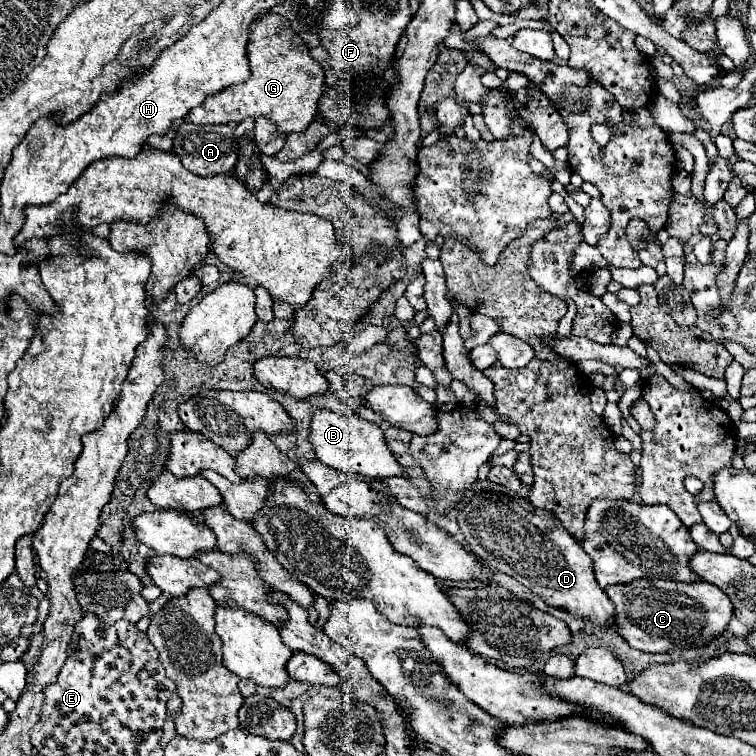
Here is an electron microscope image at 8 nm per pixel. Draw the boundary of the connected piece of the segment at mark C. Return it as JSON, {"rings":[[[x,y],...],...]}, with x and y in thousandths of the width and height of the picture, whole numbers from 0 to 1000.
{"rings":[[[839,767],[802,778],[804,791],[815,804],[812,831],[841,860],[878,862],[937,852],[952,841],[968,815],[966,791],[931,767],[892,770],[892,767]]]}

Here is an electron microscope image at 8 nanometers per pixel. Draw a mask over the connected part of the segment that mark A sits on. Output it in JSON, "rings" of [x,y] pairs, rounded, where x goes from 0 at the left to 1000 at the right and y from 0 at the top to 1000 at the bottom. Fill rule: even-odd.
{"rings":[[[304,161],[299,167],[283,167],[283,164],[241,164],[233,172],[230,183],[230,201],[238,204],[243,222],[249,222],[257,230],[265,233],[280,233],[280,230],[296,230],[310,225],[315,214],[315,180],[312,180],[312,161]]]}

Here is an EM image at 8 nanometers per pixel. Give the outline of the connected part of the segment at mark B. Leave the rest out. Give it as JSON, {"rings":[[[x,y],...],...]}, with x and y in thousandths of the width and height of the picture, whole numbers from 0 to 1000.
{"rings":[[[418,540],[413,542],[413,561],[407,577],[418,606],[444,622],[479,627],[487,632],[516,632],[516,630],[537,630],[537,622],[524,611],[519,598],[513,595],[503,563],[476,553],[476,550],[455,550],[450,545]]]}

